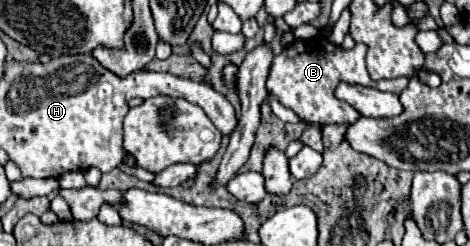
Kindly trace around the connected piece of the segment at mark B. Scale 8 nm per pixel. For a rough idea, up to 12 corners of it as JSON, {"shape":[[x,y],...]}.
{"shape":[[325,36],[275,56],[267,90],[307,124],[351,124],[359,112],[333,94],[341,80],[373,82],[365,44],[345,52]]}

